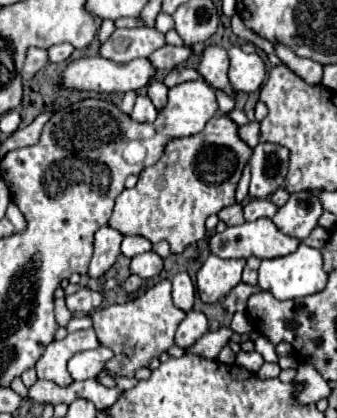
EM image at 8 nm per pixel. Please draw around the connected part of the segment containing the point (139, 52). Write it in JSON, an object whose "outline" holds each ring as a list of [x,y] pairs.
{"outline":[[[118,28],[100,46],[100,54],[114,62],[130,62],[134,58],[150,56],[164,44],[164,34],[160,34],[156,28]]]}

